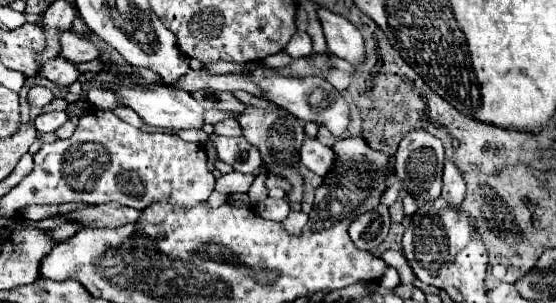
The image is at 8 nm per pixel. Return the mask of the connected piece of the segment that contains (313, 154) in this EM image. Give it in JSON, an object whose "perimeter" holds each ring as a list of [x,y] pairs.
{"perimeter":[[[305,139],[299,151],[299,159],[315,175],[325,177],[325,173],[333,165],[333,149],[321,145],[317,139]]]}

